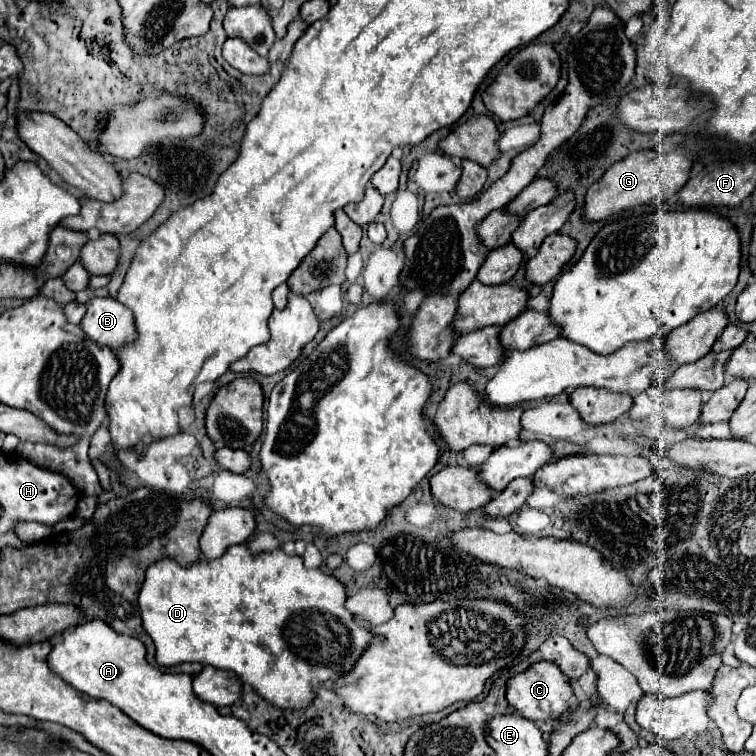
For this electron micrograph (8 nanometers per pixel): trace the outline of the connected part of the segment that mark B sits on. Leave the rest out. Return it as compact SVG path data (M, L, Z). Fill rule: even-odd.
M97 297L87 303L87 315L81 321L81 329L87 333L87 337L107 345L113 351L137 339L131 309L109 297Z

